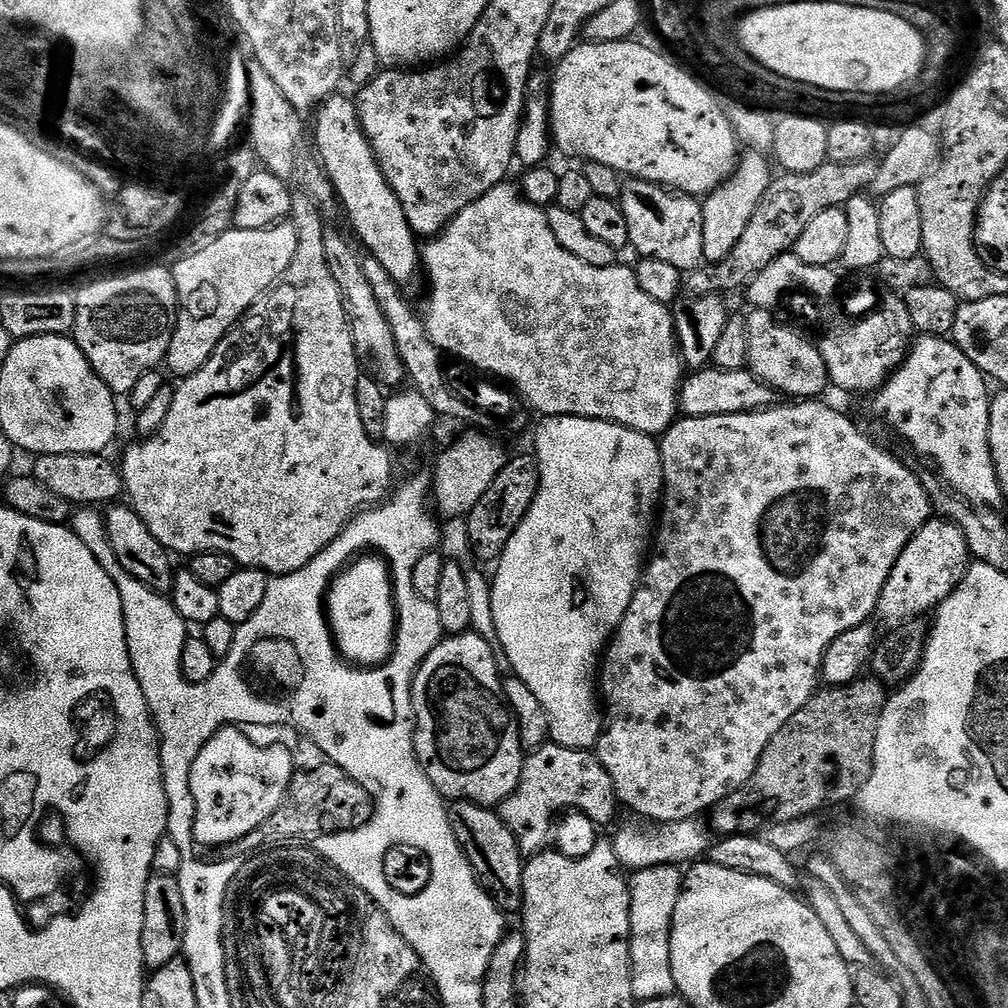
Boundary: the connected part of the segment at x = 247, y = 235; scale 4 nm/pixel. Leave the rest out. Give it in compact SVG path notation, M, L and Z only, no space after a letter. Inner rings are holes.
M285 222L262 230L242 230L233 227L221 237L197 247L193 256L176 260L176 268L171 269L171 274L178 290L180 313L166 357L167 371L172 371L176 378L183 378L202 370L202 366L206 366L206 362L214 354L224 335L231 332L246 314L251 313L252 305L284 275L286 266L290 266L290 258L294 258L294 250L298 250L296 227L291 222Z

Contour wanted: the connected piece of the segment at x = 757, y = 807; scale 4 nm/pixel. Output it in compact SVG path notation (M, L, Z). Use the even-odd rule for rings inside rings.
M861 678L854 681L853 684L844 684L840 688L831 686L821 687L816 695L810 698L810 702L806 707L802 710L798 710L798 714L794 714L794 718L790 718L790 722L786 722L786 726L782 726L782 730L778 730L778 734L774 734L774 738L768 743L767 750L762 754L762 758L758 762L756 773L753 774L753 776L751 776L751 778L749 778L749 780L747 780L734 794L730 794L725 800L718 802L715 808L711 809L711 831L720 838L726 836L739 836L741 834L756 834L759 833L769 821L773 824L781 824L782 822L790 822L791 820L802 820L811 817L813 815L811 812L816 812L819 808L824 808L827 804L834 803L835 800L840 804L846 803L847 800L855 801L857 797L859 797L860 789L863 788L872 773L876 731L880 725L880 714L884 711L885 703L885 685L881 684L880 681L875 678Z

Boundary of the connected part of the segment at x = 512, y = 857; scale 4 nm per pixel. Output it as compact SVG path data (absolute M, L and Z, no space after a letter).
M454 800L448 804L450 826L454 830L454 838L458 838L458 846L466 854L476 879L488 891L488 896L497 908L505 914L519 913L524 906L524 865L525 856L518 850L518 842L514 842L514 834L510 834L510 826L502 822L499 811L482 804L472 804L469 800Z

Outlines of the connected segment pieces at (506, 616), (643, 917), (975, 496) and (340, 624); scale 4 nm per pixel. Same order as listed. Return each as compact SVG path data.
M545 416L539 422L541 424L536 432L534 455L540 466L540 485L526 518L522 518L518 530L514 530L510 542L506 542L506 550L495 565L496 577L492 580L492 624L500 628L496 632L495 639L498 641L503 659L504 656L508 659L515 676L526 682L526 686L534 690L538 702L546 706L552 731L551 743L561 744L567 748L592 750L600 740L602 731L602 704L598 699L598 669L601 667L602 657L612 637L616 634L616 627L622 622L626 610L630 610L630 602L640 586L642 573L646 568L646 557L650 552L650 541L653 539L654 525L658 520L658 505L661 503L664 490L662 458L659 443L653 437L621 424L612 424L609 420L587 420L581 416Z
M667 864L633 872L628 880L632 985L638 998L670 996L676 992L674 970L670 970L670 934L674 922L674 908L678 906L684 878L685 873L677 865Z
M921 335L919 339L909 347L908 355L905 356L904 361L901 362L900 367L888 377L886 383L871 397L871 400L873 399L872 412L886 427L893 428L918 455L925 456L926 459L932 460L933 466L940 471L940 473L938 473L939 479L943 481L947 487L949 484L949 486L953 488L949 489L951 489L959 499L980 510L996 510L994 508L998 507L1000 503L1005 503L1006 498L1000 489L998 474L994 466L994 458L990 454L990 406L992 405L992 401L990 399L990 391L988 392L988 387L990 387L989 381L986 379L984 373L978 370L978 366L974 366L974 362L970 362L970 358L966 358L966 354L962 354L962 350L951 339L943 336L926 335Z
M364 554L333 579L326 597L326 615L332 638L345 661L356 666L379 666L396 645L396 597L387 560Z

